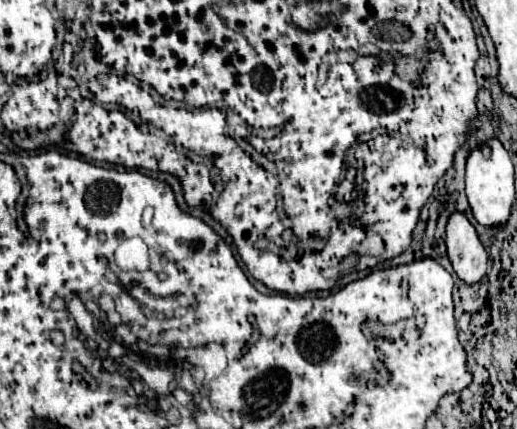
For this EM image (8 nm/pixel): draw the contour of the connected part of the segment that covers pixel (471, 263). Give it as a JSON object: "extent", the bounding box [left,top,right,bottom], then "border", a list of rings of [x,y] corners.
{"extent":[446,212,486,284],"border":[[[454,212],[446,226],[448,258],[454,272],[466,284],[478,284],[486,274],[486,252],[474,226],[460,212]]]}

